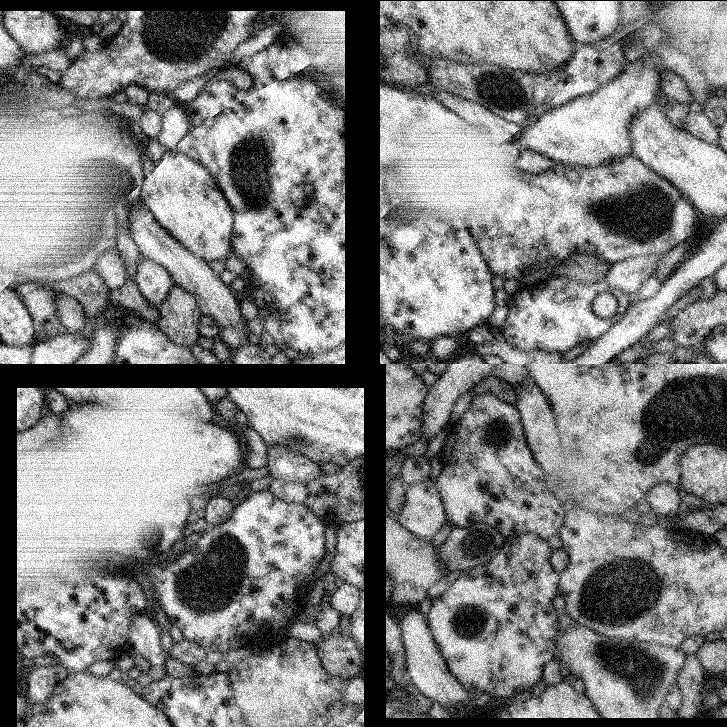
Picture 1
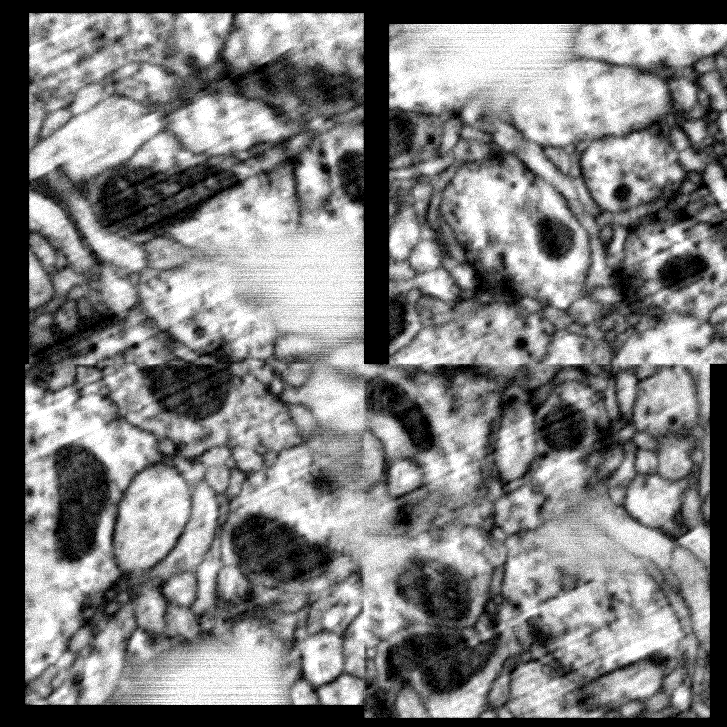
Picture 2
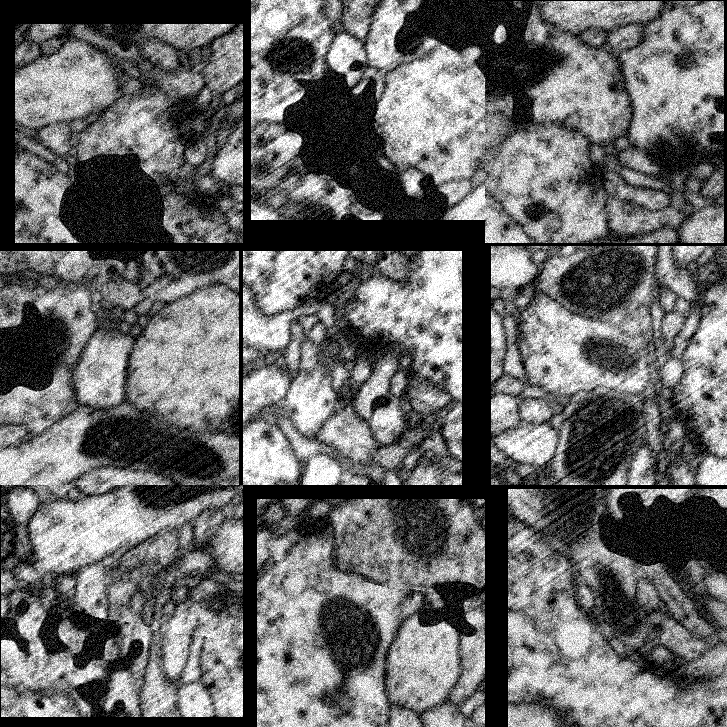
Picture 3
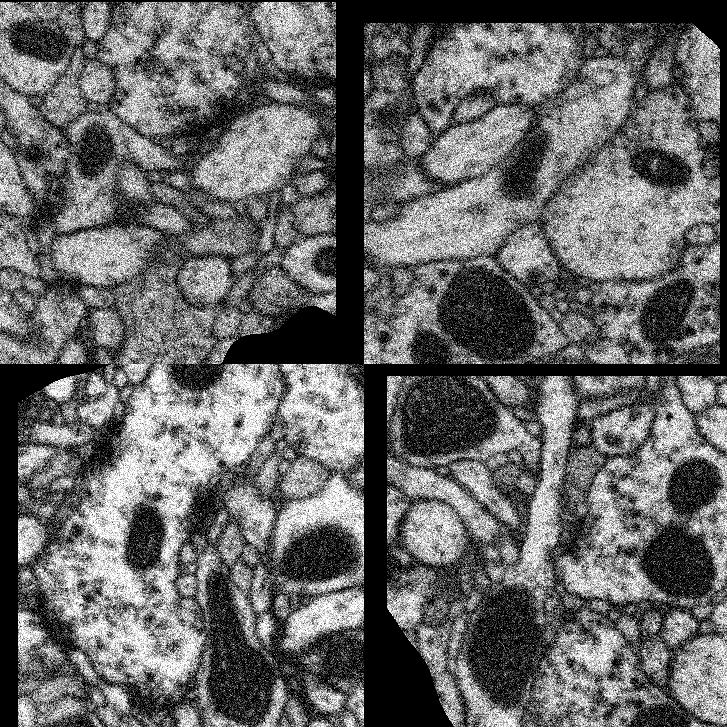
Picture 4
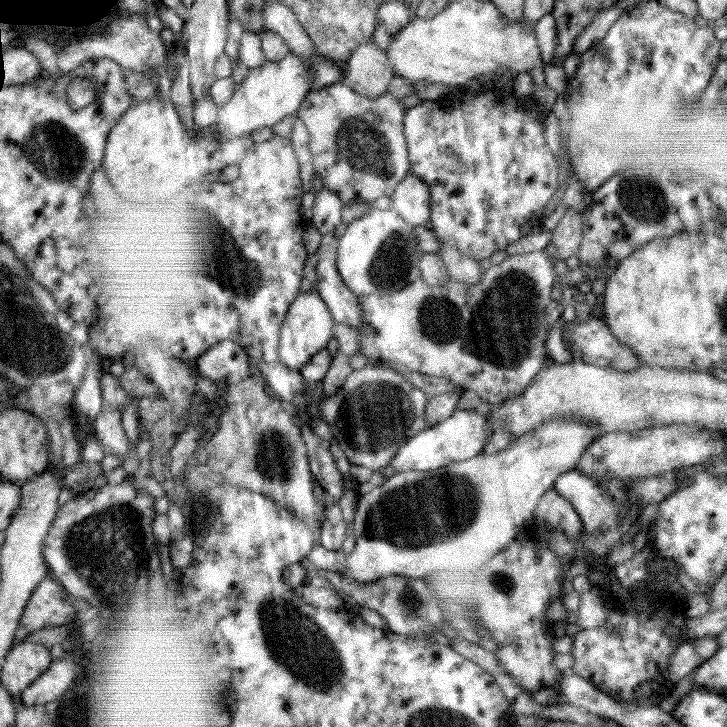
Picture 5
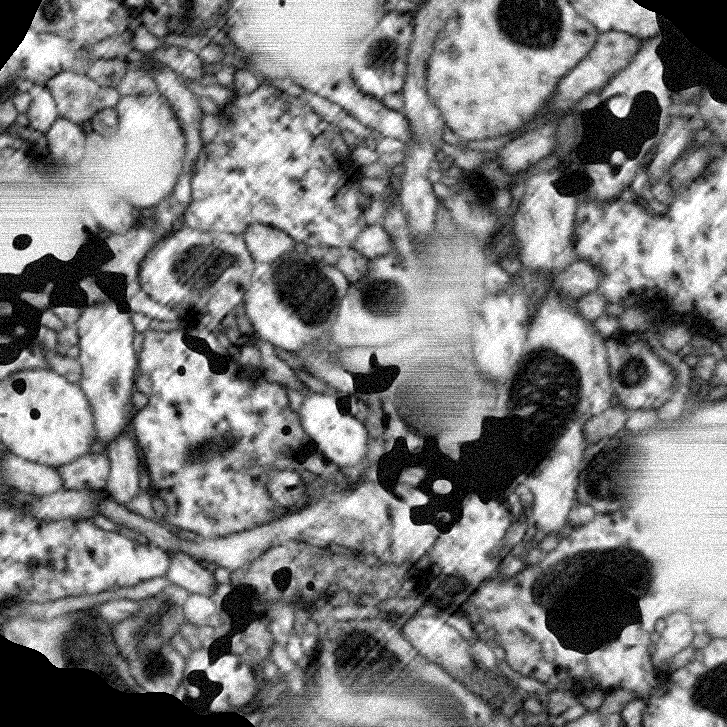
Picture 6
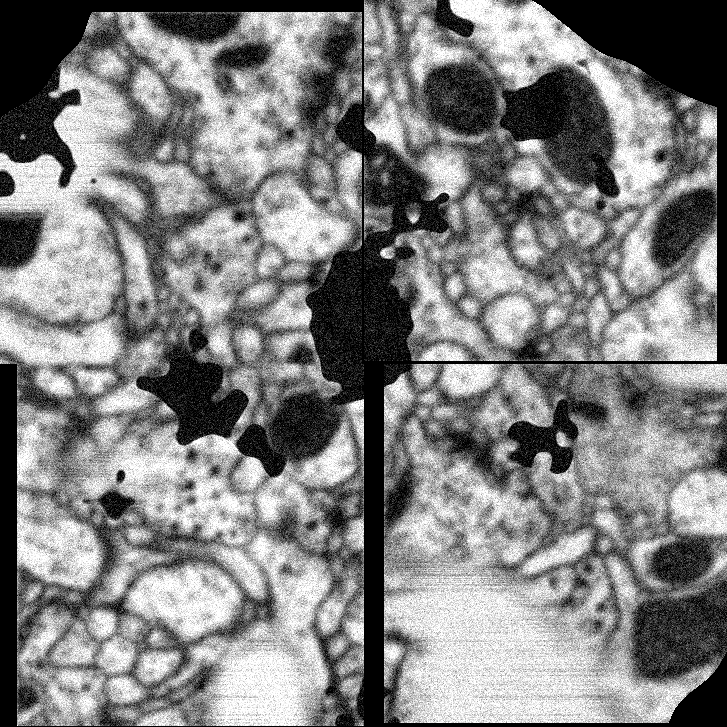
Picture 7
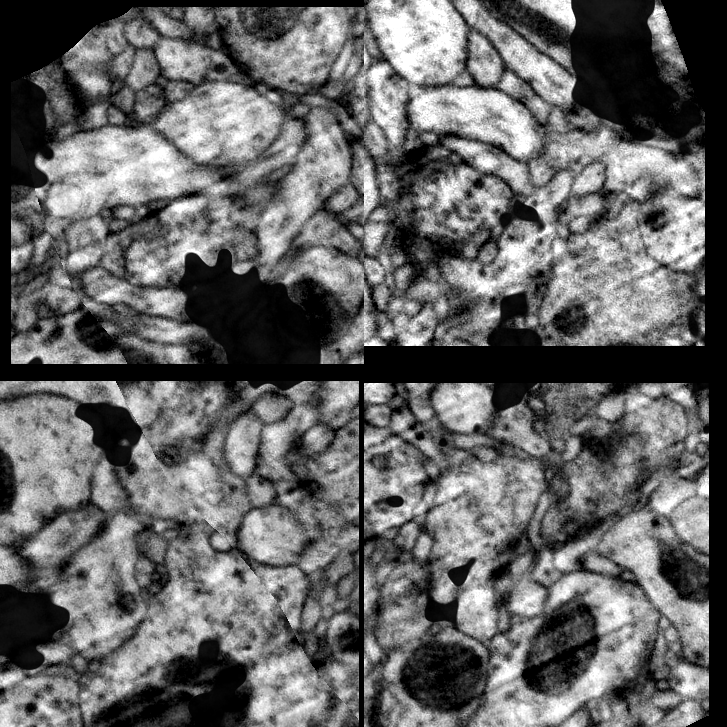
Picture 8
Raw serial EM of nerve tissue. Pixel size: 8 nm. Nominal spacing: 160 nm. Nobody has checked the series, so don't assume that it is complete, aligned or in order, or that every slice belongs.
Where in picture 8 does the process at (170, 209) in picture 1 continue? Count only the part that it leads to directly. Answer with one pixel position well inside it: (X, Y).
(418, 32)

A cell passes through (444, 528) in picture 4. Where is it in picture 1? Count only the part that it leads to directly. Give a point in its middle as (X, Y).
(713, 476)

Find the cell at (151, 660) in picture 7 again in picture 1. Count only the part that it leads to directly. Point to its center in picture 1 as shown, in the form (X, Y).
(28, 22)

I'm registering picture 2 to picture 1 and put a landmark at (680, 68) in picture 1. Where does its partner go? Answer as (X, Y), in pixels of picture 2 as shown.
(59, 76)

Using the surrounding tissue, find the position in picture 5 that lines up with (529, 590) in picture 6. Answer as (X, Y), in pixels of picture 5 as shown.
(260, 601)

